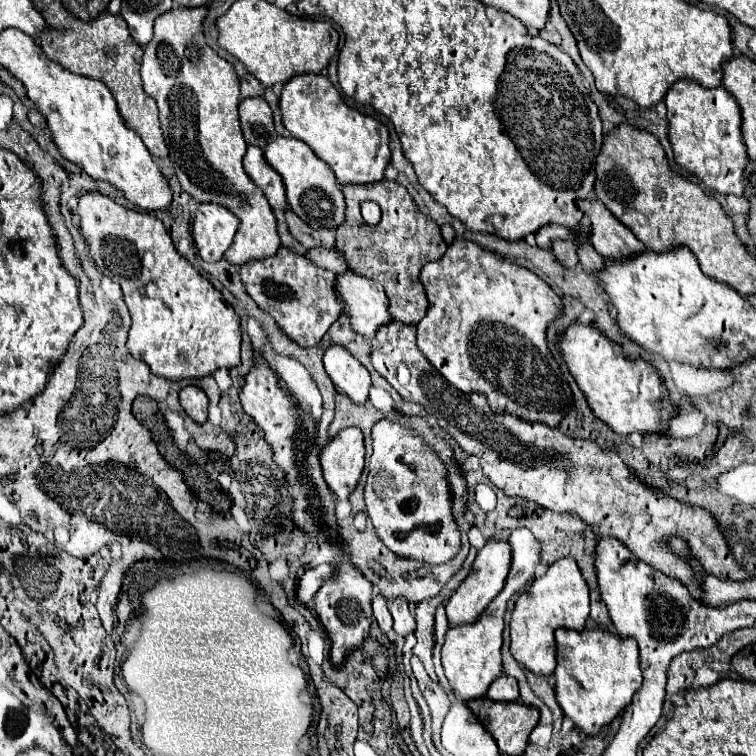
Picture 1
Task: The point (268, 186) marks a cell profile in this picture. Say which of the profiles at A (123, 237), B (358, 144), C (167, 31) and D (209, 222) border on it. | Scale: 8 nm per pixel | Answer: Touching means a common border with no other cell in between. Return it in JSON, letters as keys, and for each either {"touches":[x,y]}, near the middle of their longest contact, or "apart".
{"A":"apart","B":"apart","C":{"touches":[253,181]},"D":"apart"}

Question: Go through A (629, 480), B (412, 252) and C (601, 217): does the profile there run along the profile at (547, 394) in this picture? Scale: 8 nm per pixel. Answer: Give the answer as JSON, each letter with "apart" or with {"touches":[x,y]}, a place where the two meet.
{"A":{"touches":[475,391]},"B":{"touches":[422,282]},"C":"apart"}

